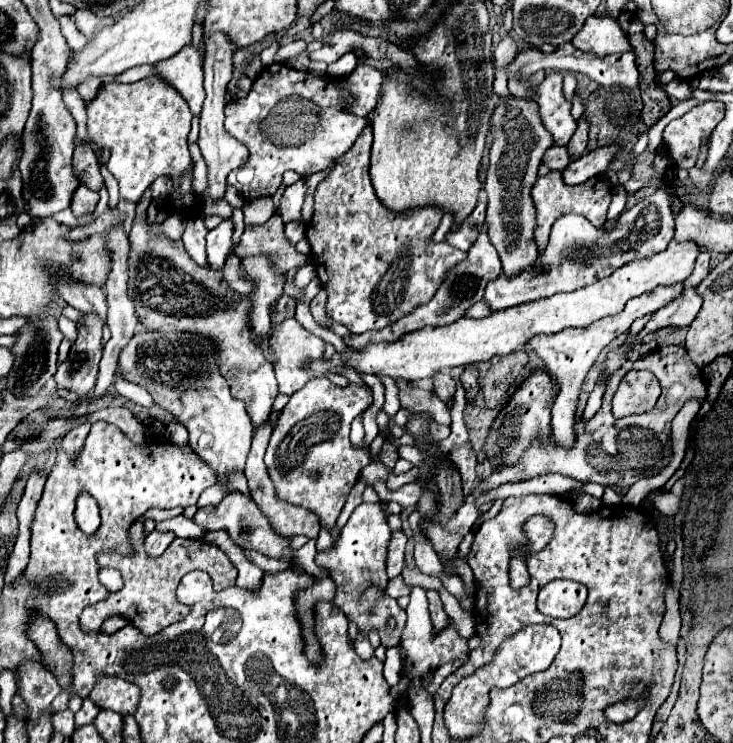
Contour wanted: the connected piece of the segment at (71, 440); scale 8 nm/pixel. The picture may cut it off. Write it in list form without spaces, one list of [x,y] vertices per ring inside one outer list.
[[[81,424],[81,426],[73,428],[62,438],[60,447],[68,453],[70,459],[76,460],[81,450],[83,450],[89,428],[91,428],[91,424]]]

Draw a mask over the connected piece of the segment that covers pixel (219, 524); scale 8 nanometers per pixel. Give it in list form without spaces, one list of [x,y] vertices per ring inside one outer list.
[[[231,492],[225,500],[221,500],[217,506],[205,506],[199,508],[197,514],[193,516],[195,524],[201,524],[209,530],[225,530],[229,534],[229,538],[239,546],[239,548],[247,548],[247,550],[257,550],[265,556],[273,556],[273,558],[289,558],[293,560],[293,550],[289,548],[289,538],[281,538],[279,534],[273,532],[267,516],[263,516],[263,512],[257,508],[257,504],[239,494],[239,492]]]

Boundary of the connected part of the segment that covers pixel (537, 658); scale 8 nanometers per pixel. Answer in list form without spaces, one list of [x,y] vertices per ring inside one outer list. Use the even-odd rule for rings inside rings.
[[[535,624],[515,632],[515,644],[531,644],[531,674],[549,668],[561,648],[561,636],[555,626]]]

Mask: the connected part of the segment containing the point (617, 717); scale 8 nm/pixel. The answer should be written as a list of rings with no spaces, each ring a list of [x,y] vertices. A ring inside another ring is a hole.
[[[629,700],[629,702],[613,704],[605,710],[605,716],[611,722],[625,722],[625,720],[633,718],[633,714],[639,710],[639,706],[641,706],[641,700]]]

